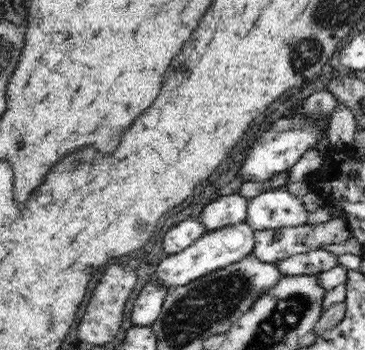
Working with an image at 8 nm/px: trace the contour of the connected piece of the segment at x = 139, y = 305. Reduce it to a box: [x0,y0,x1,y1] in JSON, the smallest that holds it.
[130,280,167,327]

